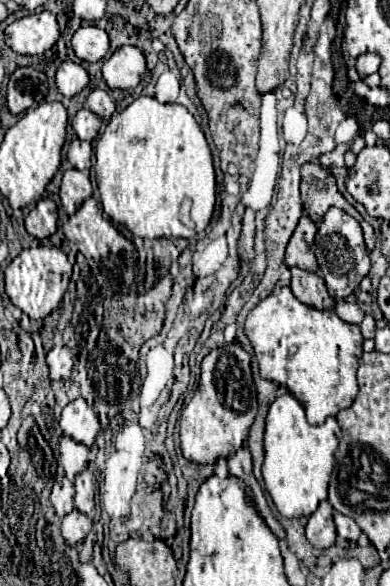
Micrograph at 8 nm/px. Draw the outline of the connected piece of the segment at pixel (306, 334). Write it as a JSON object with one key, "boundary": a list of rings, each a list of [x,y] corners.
{"boundary":[[[283,287],[279,293],[271,293],[269,297],[265,297],[249,313],[245,321],[245,335],[253,345],[261,377],[293,393],[293,397],[297,397],[297,401],[303,405],[307,413],[307,421],[311,425],[321,425],[327,417],[335,417],[341,409],[347,409],[349,405],[353,405],[359,393],[355,373],[363,353],[363,337],[357,325],[343,323],[331,309],[321,311],[321,309],[303,305],[301,301],[295,299],[289,287]]]}

